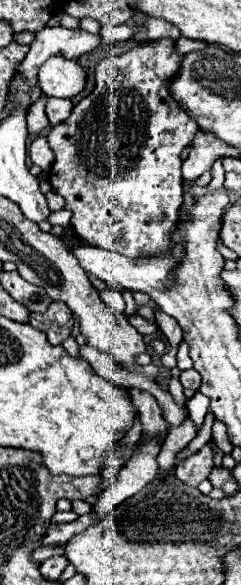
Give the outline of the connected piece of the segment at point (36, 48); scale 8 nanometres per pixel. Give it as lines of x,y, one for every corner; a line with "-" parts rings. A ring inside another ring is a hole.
46,26
44,30
36,32
34,42
30,44
30,52
26,54
24,62
18,68
18,72
24,74
32,84
32,92
30,92
32,100
38,100
42,94
36,86
36,74
40,64
44,64
50,56
56,56
56,54
64,54
66,58
76,60
78,56
94,50
100,42
102,42
102,36
90,34
82,28
68,30
62,26
54,26
54,28

